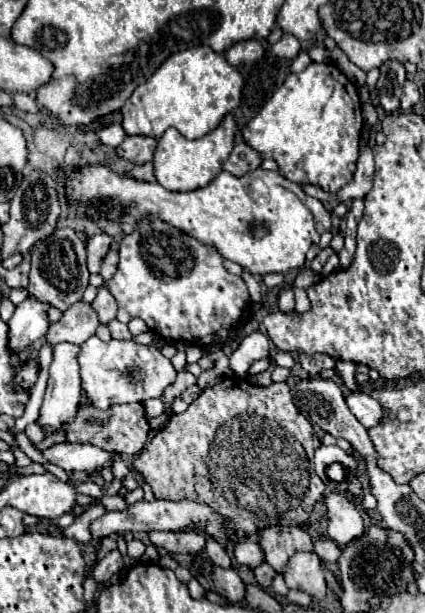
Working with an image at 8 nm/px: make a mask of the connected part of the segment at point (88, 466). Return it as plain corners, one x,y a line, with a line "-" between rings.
58,443
44,449
42,455
50,463
62,467
64,471
84,471
88,475
100,475
102,469
112,469
112,463
114,463
112,451
104,451
90,443
84,443
84,445

